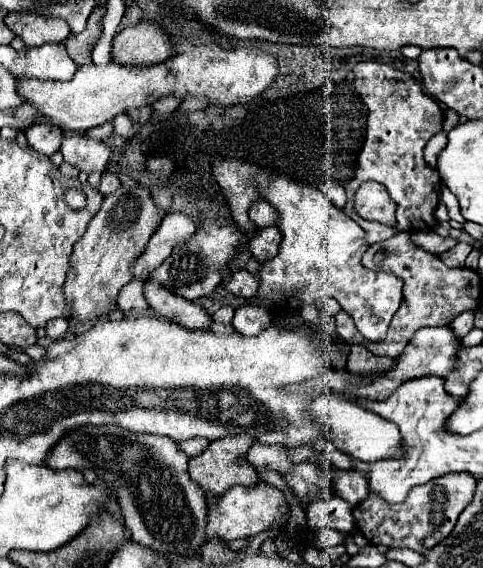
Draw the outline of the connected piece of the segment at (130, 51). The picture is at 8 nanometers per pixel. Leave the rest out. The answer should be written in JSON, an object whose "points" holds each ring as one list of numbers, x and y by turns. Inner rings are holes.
{"points":[[151,22,127,26,113,38,113,58,123,66,151,66,173,56,173,44,167,34]]}

